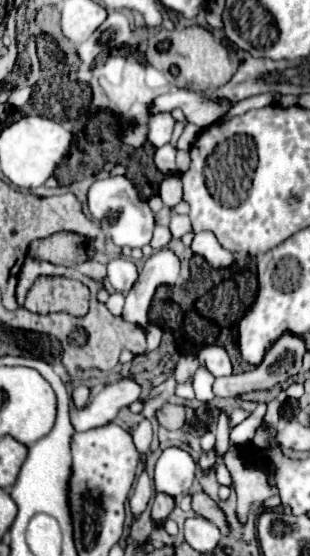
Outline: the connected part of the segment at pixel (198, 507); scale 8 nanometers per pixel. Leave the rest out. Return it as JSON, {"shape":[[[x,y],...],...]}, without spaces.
{"shape":[[[198,492],[198,494],[192,496],[192,508],[194,508],[196,514],[200,514],[200,516],[208,518],[210,522],[214,522],[214,524],[222,530],[224,536],[230,534],[230,526],[228,526],[228,522],[226,522],[224,512],[220,510],[220,506],[218,506],[206,492]]]}

